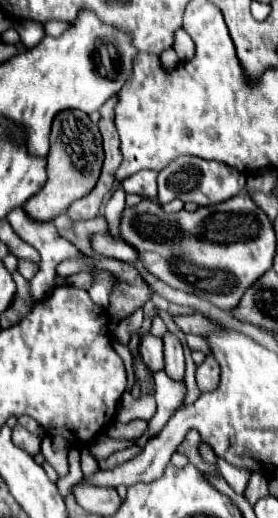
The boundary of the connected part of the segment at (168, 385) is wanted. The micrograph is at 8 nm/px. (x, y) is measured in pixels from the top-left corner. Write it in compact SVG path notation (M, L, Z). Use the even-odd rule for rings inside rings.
M158 370L154 372L154 382L156 382L156 404L158 404L158 410L156 410L156 416L148 422L148 432L144 436L138 438L138 446L144 446L146 440L154 434L158 434L162 430L162 426L174 416L174 412L184 406L184 400L186 400L186 382L182 380L174 380L166 374L166 370Z

